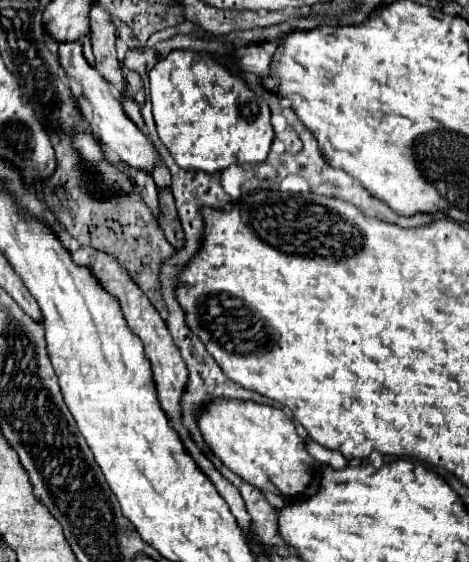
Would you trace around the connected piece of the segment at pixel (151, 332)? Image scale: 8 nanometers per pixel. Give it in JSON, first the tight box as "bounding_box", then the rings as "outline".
{"bounding_box":[73,247,257,541],"outline":[[[79,247],[75,253],[73,253],[73,261],[77,265],[85,265],[89,271],[93,271],[93,277],[99,279],[99,283],[103,285],[103,289],[107,289],[107,293],[111,293],[113,297],[117,297],[119,305],[121,305],[121,311],[123,311],[123,317],[125,321],[129,323],[129,329],[133,329],[133,333],[137,333],[137,337],[141,339],[143,347],[145,347],[145,357],[149,359],[151,363],[151,369],[153,369],[153,381],[155,381],[155,389],[157,389],[157,401],[161,405],[161,409],[165,411],[167,419],[169,419],[169,425],[177,431],[185,451],[195,459],[195,463],[201,467],[201,471],[211,479],[211,483],[217,487],[219,495],[227,501],[231,513],[235,515],[239,527],[243,529],[243,533],[251,539],[251,541],[257,541],[255,535],[253,535],[253,521],[249,519],[249,513],[245,509],[245,503],[243,503],[243,497],[241,493],[237,491],[237,487],[233,487],[217,469],[215,465],[203,455],[203,451],[195,445],[195,441],[191,439],[187,427],[181,423],[181,417],[183,417],[183,409],[181,409],[181,393],[185,391],[185,385],[187,385],[187,379],[189,379],[189,371],[187,371],[187,365],[177,349],[177,345],[173,343],[173,337],[171,333],[167,331],[167,325],[163,323],[161,315],[157,313],[157,309],[149,303],[149,299],[145,299],[145,293],[141,293],[141,289],[137,285],[133,285],[131,277],[125,273],[125,269],[121,269],[121,265],[113,259],[113,257],[107,257],[105,253],[97,253],[95,249],[89,249],[89,247]]]}

